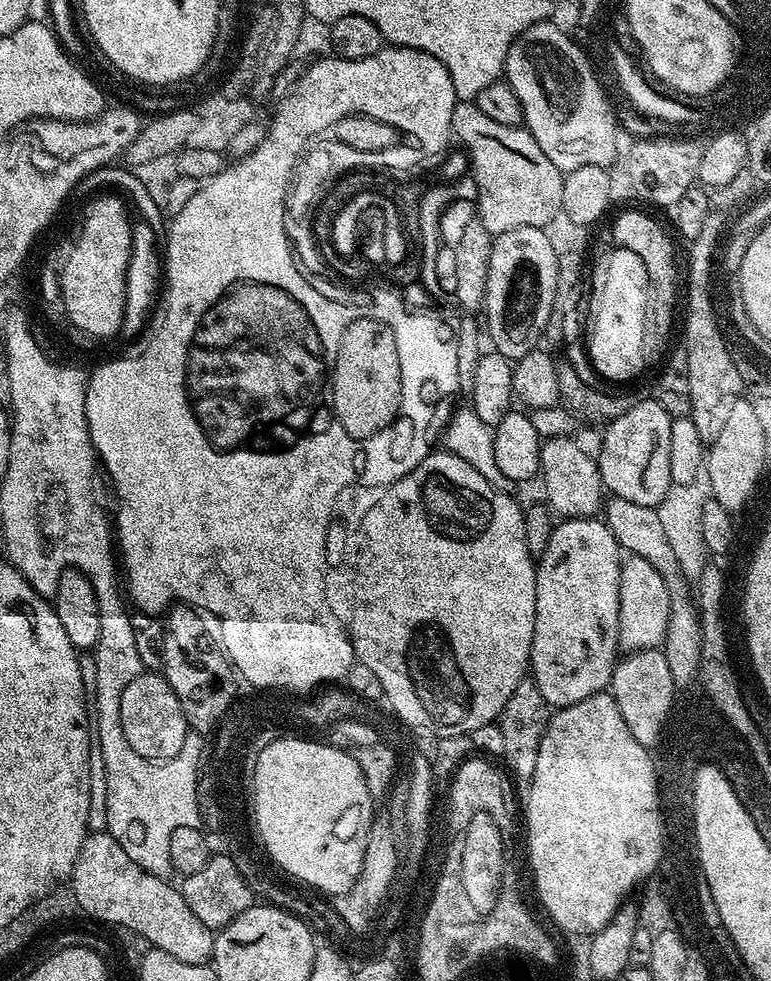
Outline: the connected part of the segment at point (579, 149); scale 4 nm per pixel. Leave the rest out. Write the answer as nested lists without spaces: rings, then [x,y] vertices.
[[[527,28],[510,46],[502,73],[514,94],[518,94],[518,102],[522,102],[523,127],[528,129],[534,142],[542,146],[542,154],[546,154],[546,158],[550,158],[550,162],[554,162],[554,166],[565,174],[578,170],[578,166],[591,164],[611,169],[617,163],[616,151],[621,133],[618,131],[618,117],[613,101],[608,101],[608,96],[604,93],[605,85],[600,80],[583,77],[576,56],[566,54],[562,48],[558,48],[558,42],[536,40],[526,34],[530,34],[530,29]]]

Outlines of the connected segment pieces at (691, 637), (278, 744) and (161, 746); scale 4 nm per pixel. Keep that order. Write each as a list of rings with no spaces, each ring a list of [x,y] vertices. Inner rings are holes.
[[[611,497],[604,506],[604,521],[619,542],[621,549],[629,555],[645,558],[667,582],[671,594],[671,616],[668,619],[667,638],[664,653],[670,665],[671,678],[678,686],[693,680],[699,675],[700,659],[702,659],[702,628],[699,613],[695,605],[688,600],[687,577],[678,566],[674,550],[663,532],[662,520],[656,508],[641,506],[636,502]]]
[[[297,736],[282,737],[270,742],[261,753],[258,754],[256,769],[253,770],[252,804],[255,812],[256,833],[261,843],[268,852],[268,859],[281,873],[287,874],[293,881],[307,886],[320,894],[327,894],[335,898],[348,891],[354,886],[359,877],[360,865],[364,858],[364,848],[367,846],[368,834],[371,830],[374,817],[374,797],[366,790],[366,778],[362,778],[362,770],[358,770],[358,762],[350,753],[342,748],[334,748],[330,745],[303,744]]]
[[[152,670],[141,671],[141,674],[138,678],[134,678],[134,682],[130,682],[130,686],[126,686],[126,690],[122,690],[122,734],[126,734],[126,742],[130,742],[130,750],[134,750],[134,754],[138,754],[142,758],[153,762],[171,762],[175,756],[181,755],[185,751],[188,736],[190,737],[190,729],[188,723],[186,722],[186,714],[182,714],[182,706],[178,702],[176,693],[174,690],[170,690],[170,686],[166,681],[164,681],[163,675],[157,674]]]

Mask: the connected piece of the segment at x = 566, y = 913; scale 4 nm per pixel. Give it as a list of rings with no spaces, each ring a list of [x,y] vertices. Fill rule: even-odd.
[[[607,691],[594,694],[582,702],[574,702],[574,706],[559,709],[549,719],[548,729],[542,738],[542,746],[538,746],[538,766],[534,766],[533,786],[529,796],[532,798],[532,860],[534,861],[534,892],[547,909],[554,913],[552,919],[560,932],[565,928],[578,931],[586,938],[592,933],[602,930],[614,918],[614,914],[625,903],[624,900],[655,868],[659,869],[662,857],[666,852],[666,832],[662,827],[662,809],[660,793],[656,787],[656,765],[654,756],[647,748],[643,748],[630,734],[630,726],[626,726],[622,718],[622,710],[618,710],[618,702]]]

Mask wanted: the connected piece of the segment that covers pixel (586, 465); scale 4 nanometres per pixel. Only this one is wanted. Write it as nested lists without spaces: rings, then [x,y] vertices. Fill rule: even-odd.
[[[571,435],[549,436],[540,445],[539,475],[544,476],[544,492],[548,495],[546,504],[560,518],[592,518],[605,503],[606,489],[593,453],[584,452],[583,446],[575,444],[572,439]]]

